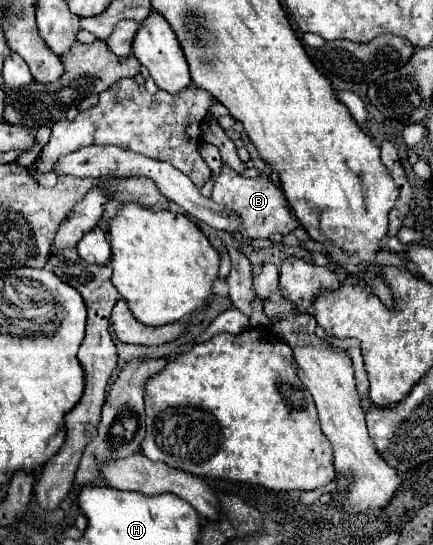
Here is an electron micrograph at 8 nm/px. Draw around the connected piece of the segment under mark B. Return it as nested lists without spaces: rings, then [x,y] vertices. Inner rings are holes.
[[[224,165],[222,173],[214,181],[212,199],[216,203],[222,203],[224,207],[232,209],[234,213],[238,213],[242,217],[242,221],[244,221],[242,235],[252,237],[252,239],[268,239],[274,233],[288,235],[290,231],[294,231],[298,227],[298,219],[292,217],[292,213],[290,213],[290,209],[286,205],[286,197],[282,193],[278,177],[272,179],[272,177],[258,175],[254,179],[248,179],[244,175],[234,173],[228,165]]]

